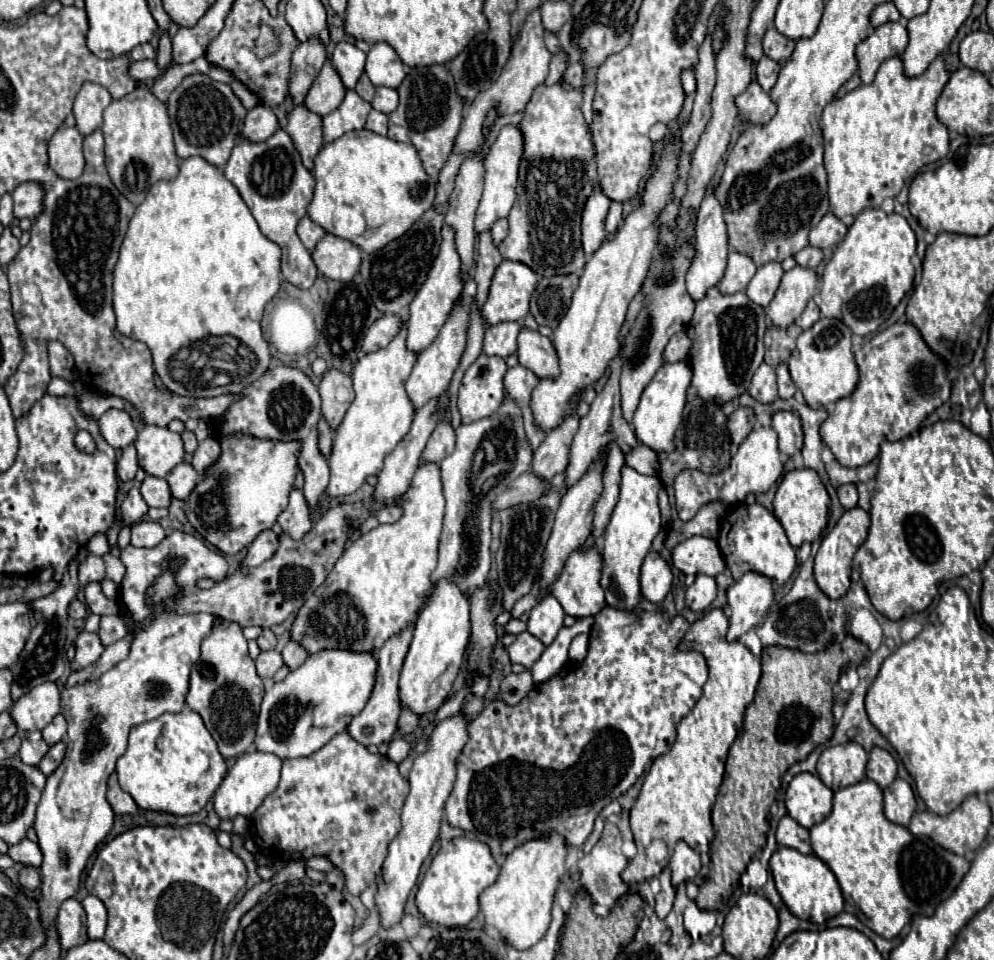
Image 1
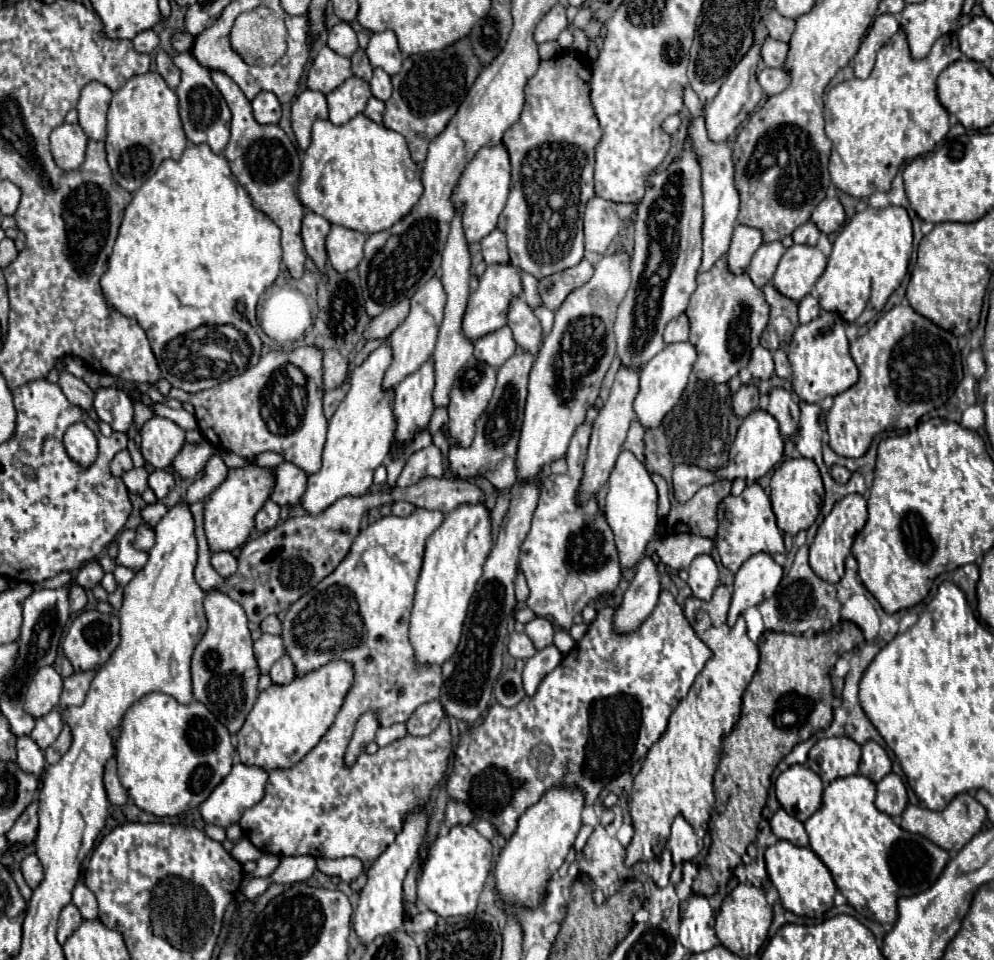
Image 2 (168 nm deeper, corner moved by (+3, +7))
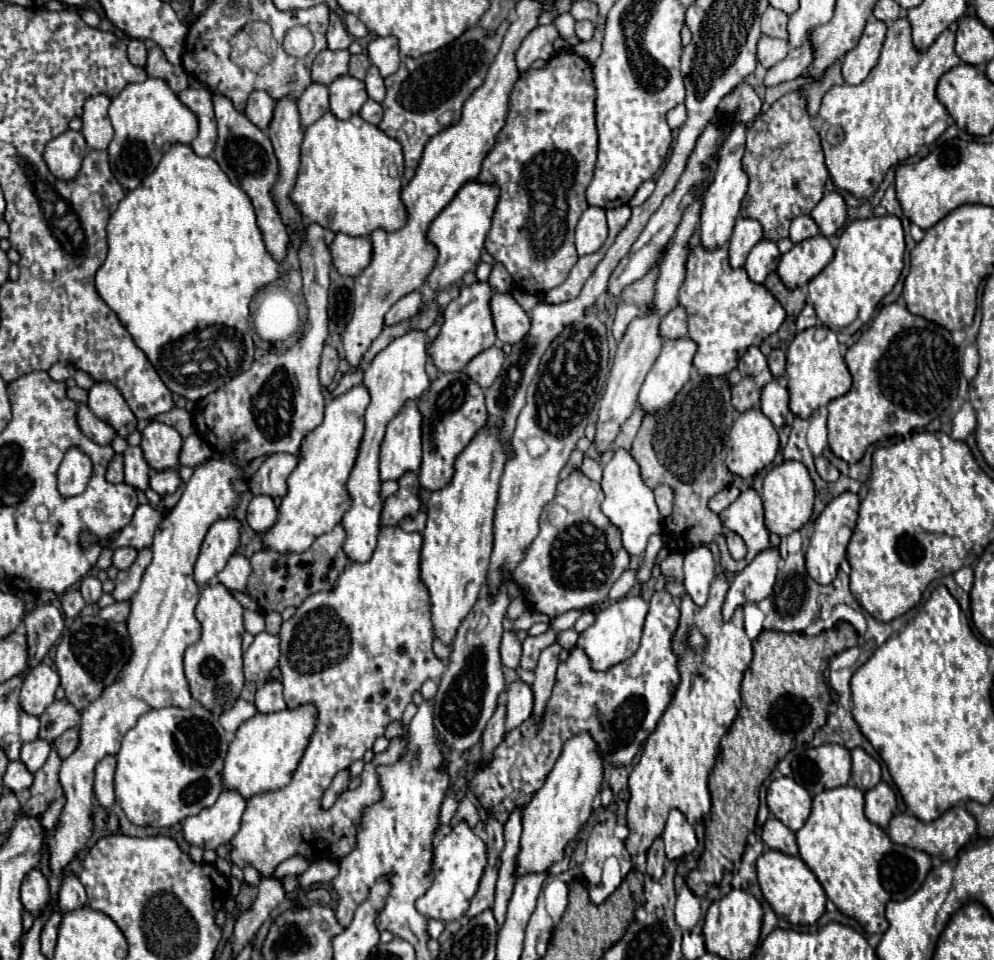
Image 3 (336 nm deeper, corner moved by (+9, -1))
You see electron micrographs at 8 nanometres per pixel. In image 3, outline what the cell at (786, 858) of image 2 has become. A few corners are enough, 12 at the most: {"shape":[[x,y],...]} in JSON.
{"shape":[[766,850],[758,882],[778,918],[810,926],[826,894],[798,856]]}

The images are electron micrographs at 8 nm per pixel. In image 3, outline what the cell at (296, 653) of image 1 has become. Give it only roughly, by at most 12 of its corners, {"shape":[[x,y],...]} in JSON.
{"shape":[[264,682],[256,690],[262,714],[286,710],[280,682]]}

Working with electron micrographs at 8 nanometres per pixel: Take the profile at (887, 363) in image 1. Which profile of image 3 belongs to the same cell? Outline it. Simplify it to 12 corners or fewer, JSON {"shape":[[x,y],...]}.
{"shape":[[882,306],[828,404],[848,464],[958,392],[952,334]]}

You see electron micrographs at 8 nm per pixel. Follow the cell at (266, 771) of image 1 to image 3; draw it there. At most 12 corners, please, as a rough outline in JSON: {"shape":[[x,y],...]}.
{"shape":[[224,790],[214,806],[182,824],[184,840],[202,850],[228,844],[246,800]]}

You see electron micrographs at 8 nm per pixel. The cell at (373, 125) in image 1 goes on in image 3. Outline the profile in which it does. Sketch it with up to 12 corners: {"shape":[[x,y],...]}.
{"shape":[[372,98],[364,102],[360,116],[376,126],[382,120],[382,106]]}

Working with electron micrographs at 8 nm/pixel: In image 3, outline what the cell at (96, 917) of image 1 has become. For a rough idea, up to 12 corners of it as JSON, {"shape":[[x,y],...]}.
{"shape":[[64,874],[58,902],[62,912],[86,906],[84,886]]}

